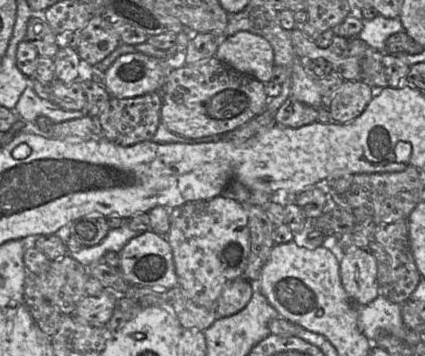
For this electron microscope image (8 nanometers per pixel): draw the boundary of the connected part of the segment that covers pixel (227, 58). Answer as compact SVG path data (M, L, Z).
M248 31L223 37L215 55L236 71L266 84L272 79L273 49L263 37Z

